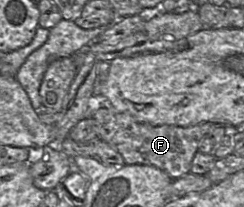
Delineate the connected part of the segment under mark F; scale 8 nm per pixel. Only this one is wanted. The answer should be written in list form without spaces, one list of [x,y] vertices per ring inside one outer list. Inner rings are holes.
[[[102,106],[96,111],[91,112],[94,121],[97,138],[108,143],[116,149],[124,158],[128,165],[150,165],[166,172],[173,180],[182,177],[191,170],[192,160],[198,152],[198,146],[203,137],[211,132],[216,126],[223,126],[212,122],[204,122],[189,127],[177,125],[151,125],[136,120],[132,115],[120,112],[111,106]]]

